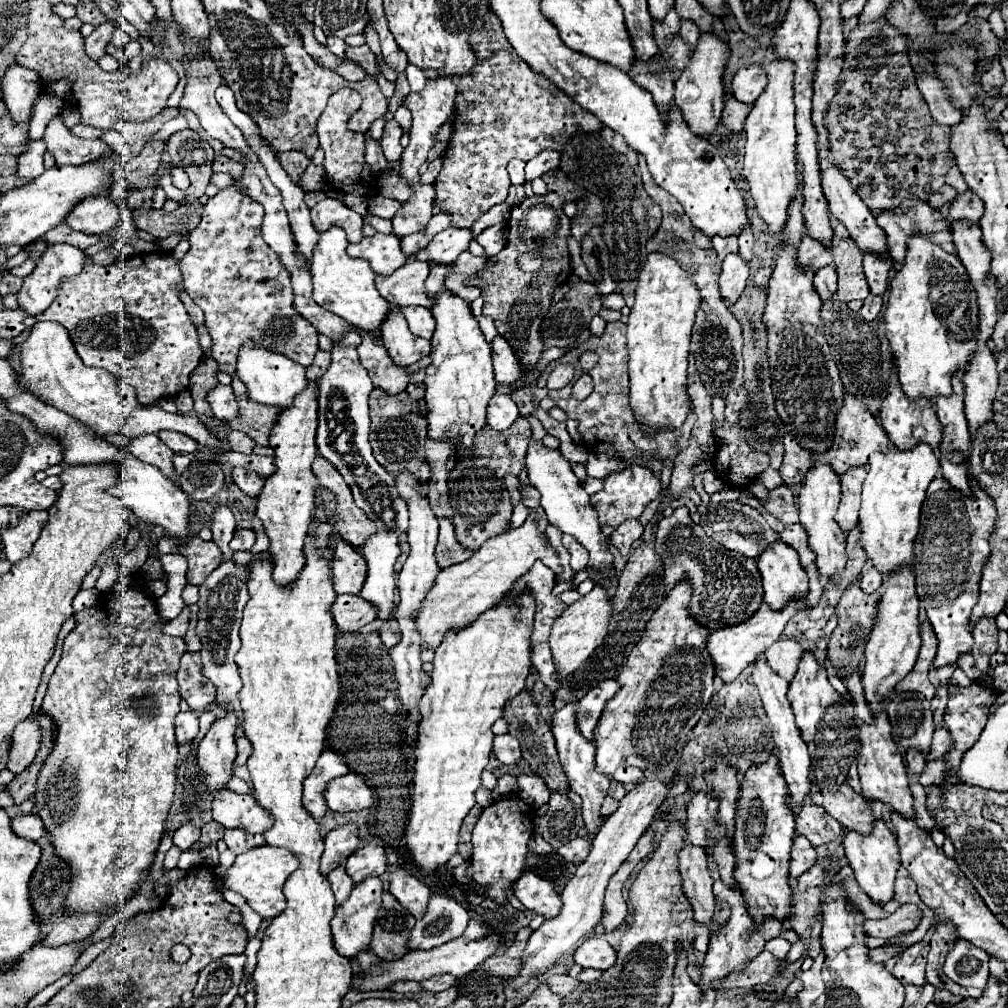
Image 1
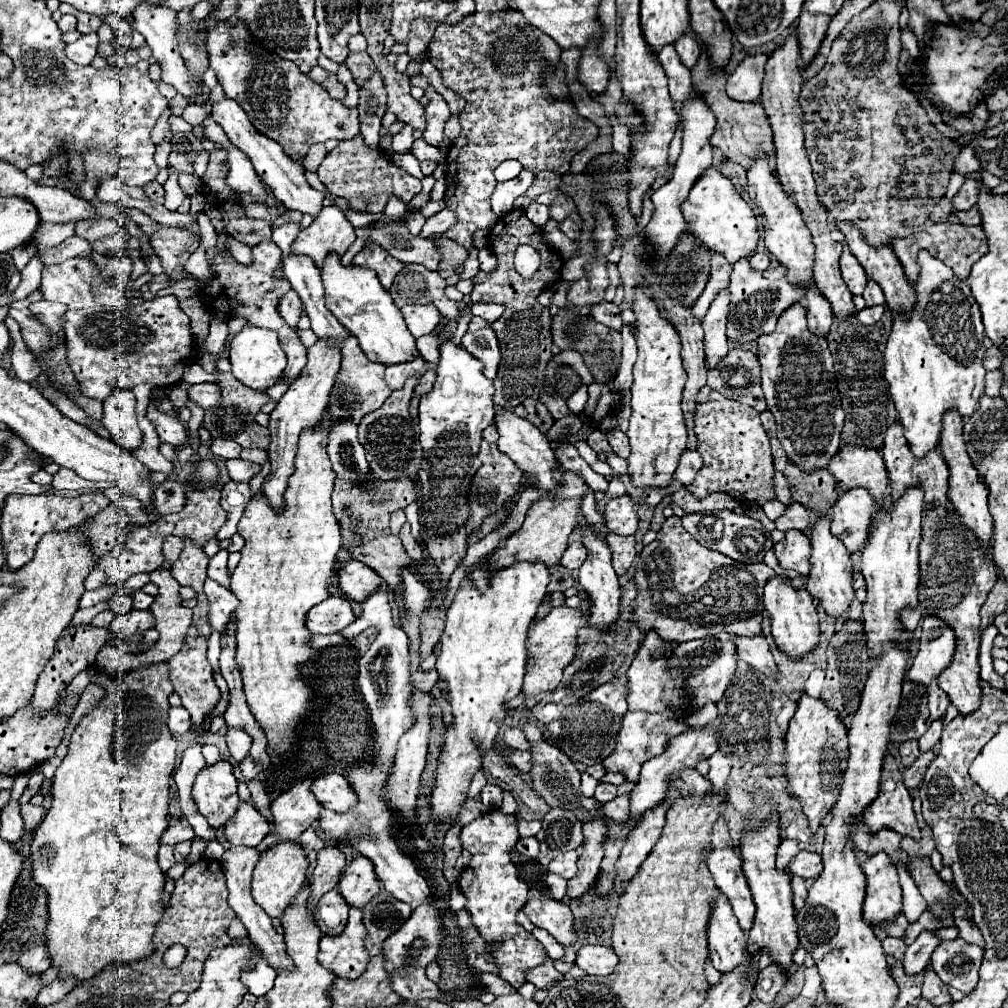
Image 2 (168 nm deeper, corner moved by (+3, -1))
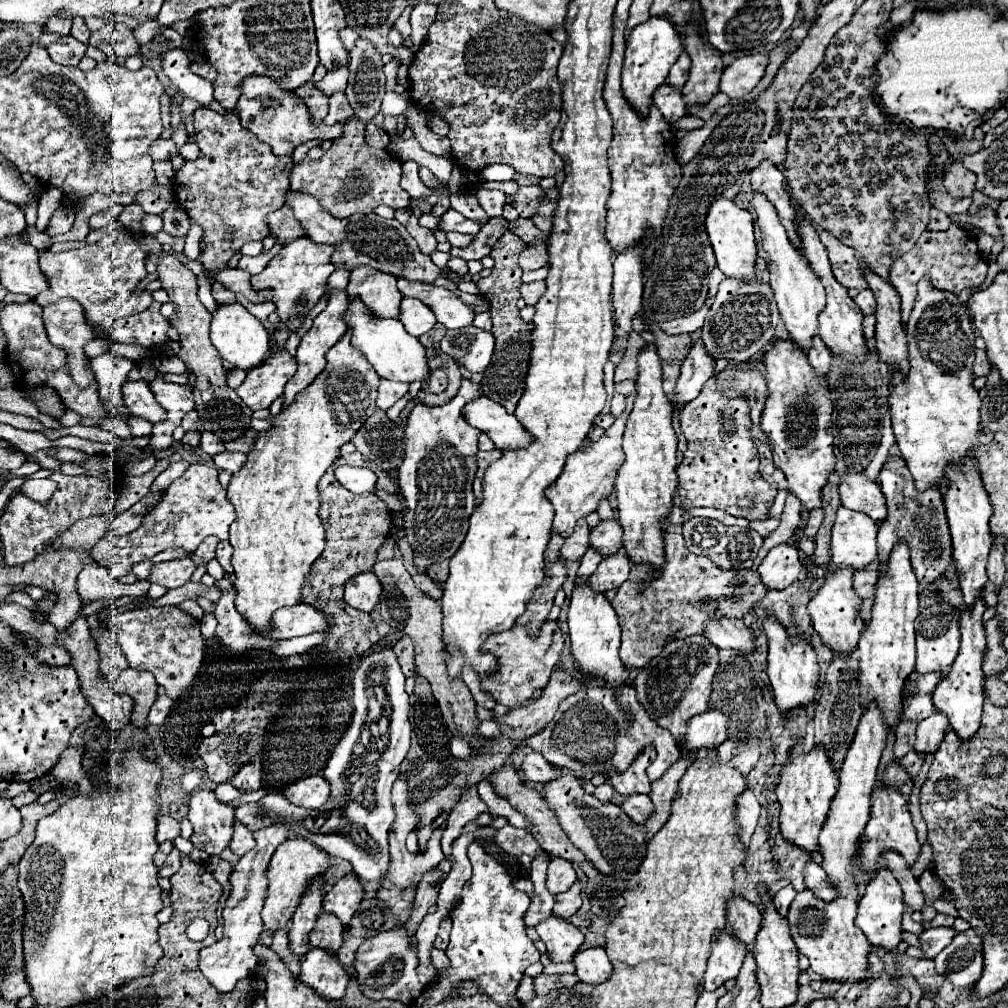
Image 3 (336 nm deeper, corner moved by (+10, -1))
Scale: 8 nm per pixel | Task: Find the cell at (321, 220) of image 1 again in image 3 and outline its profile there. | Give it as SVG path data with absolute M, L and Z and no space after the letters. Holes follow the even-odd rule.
M300 237L294 243L286 245L280 249L276 257L270 259L266 269L258 275L252 275L250 283L256 293L260 291L272 291L272 297L268 299L270 303L276 305L276 313L280 321L284 323L282 327L272 329L272 341L270 341L270 355L276 353L276 349L286 349L286 341L290 333L302 327L304 319L308 317L310 309L320 301L320 297L328 289L328 277L334 273L334 265L330 263L332 247L330 245L316 245L310 237Z

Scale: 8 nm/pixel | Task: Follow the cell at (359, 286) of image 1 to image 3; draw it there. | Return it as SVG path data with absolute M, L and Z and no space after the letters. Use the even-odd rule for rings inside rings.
M350 301L346 323L352 329L352 345L356 345L364 353L368 363L382 379L412 383L412 381L426 381L430 377L424 345L416 337L406 333L404 325L398 319L376 321L374 317L368 317L368 311L364 309L364 305L360 305L360 301Z

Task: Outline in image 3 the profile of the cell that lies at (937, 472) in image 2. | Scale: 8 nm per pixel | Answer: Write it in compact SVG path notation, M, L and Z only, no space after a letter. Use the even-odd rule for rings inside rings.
M890 455L886 465L880 471L880 489L886 495L888 503L888 521L878 527L878 561L880 569L886 569L886 563L890 559L892 549L904 541L910 547L910 563L918 577L920 587L928 587L930 583L942 579L944 571L952 563L952 541L950 541L950 529L944 509L944 497L938 487L926 489L924 493L914 489L912 475L908 473L908 467L904 465L902 457Z

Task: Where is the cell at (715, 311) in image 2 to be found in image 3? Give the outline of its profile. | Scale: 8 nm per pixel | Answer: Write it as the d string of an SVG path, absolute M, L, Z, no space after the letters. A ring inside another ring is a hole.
M696 341L682 363L682 373L674 387L676 393L676 399L672 401L674 411L680 411L688 401L698 397L702 385L714 375L714 365L716 361L712 361L712 357L704 353L702 341Z

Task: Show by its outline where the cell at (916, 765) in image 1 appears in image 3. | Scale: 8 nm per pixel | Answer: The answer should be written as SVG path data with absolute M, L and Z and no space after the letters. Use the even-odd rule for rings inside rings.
M902 721L902 723L896 727L896 745L894 745L894 755L896 755L898 759L912 751L914 737L916 737L916 725Z

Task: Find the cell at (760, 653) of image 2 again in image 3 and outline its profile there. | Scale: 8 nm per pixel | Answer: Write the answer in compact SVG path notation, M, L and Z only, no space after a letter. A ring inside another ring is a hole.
M722 617L720 623L708 623L704 629L704 637L712 641L716 647L726 647L726 649L736 649L736 651L752 651L752 633L740 619L728 619Z

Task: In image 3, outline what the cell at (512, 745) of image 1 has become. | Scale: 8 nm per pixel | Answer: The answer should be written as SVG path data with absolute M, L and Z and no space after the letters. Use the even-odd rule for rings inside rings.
M528 753L524 757L522 773L526 775L526 779L538 781L538 783L554 781L560 775L560 771L552 763L548 763L544 757L540 757L540 753Z

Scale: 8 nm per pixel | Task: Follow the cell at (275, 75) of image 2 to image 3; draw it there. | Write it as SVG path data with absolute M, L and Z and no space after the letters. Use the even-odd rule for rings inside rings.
M248 77L242 85L242 97L236 105L240 123L244 129L252 131L262 143L270 145L274 155L292 155L294 149L312 139L334 141L342 133L342 125L312 125L308 121L308 109L294 93L280 93L276 81L270 77Z

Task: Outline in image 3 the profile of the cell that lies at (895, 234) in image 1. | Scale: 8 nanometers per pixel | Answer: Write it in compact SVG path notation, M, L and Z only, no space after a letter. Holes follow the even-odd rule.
M956 223L950 225L948 231L924 231L918 239L918 243L904 253L904 257L900 257L900 261L896 261L896 265L892 265L892 273L890 273L890 285L898 291L900 299L902 299L902 323L908 323L910 311L914 307L914 297L916 297L916 283L930 275L930 285L934 289L942 289L942 291L950 291L954 295L958 295L962 289L968 287L980 287L986 279L986 269L988 265L984 263L976 239L960 229Z

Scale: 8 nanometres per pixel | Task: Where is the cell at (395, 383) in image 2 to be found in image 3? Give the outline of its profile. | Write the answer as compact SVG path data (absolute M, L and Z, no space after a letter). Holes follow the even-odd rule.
M382 379L380 387L378 387L378 407L382 411L388 411L400 397L406 395L406 391L408 391L408 385L398 383L398 381Z

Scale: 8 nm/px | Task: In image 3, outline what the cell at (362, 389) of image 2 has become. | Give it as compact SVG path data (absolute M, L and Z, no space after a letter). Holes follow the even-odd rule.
M350 329L326 353L326 369L314 379L308 389L300 391L296 399L278 415L270 415L270 431L258 433L254 447L248 451L244 467L232 475L228 483L228 501L236 509L236 519L230 525L230 545L234 547L232 565L236 575L236 609L248 619L254 631L268 627L272 613L286 605L300 603L300 589L310 573L312 563L324 551L324 527L318 517L320 499L316 483L338 457L340 447L350 443L356 431L376 409L376 395L380 377L366 361L366 357L352 347Z

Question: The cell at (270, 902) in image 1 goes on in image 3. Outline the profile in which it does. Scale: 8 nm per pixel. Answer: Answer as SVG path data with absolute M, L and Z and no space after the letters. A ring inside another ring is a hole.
M286 839L272 855L272 861L270 861L270 867L266 873L270 879L270 887L268 887L268 897L266 897L266 903L262 909L264 929L268 933L276 933L278 929L282 929L292 919L296 907L300 905L300 897L304 895L308 883L312 879L324 875L328 869L330 869L330 857L320 847L316 847L304 839Z

